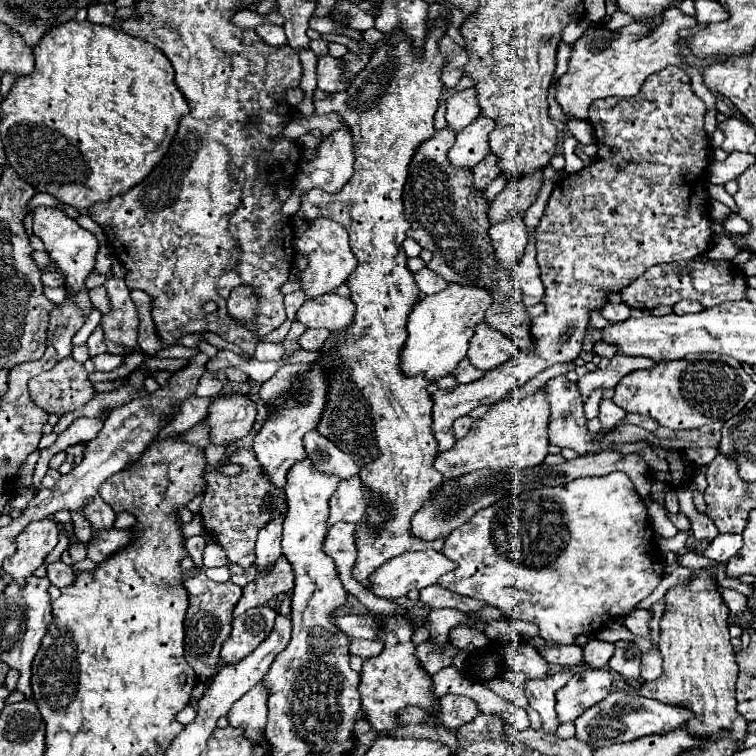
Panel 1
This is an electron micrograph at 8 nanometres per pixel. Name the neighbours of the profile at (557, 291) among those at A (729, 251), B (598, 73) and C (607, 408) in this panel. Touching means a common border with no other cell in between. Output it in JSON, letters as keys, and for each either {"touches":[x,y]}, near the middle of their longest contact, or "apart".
{"A":{"touches":[712,244]},"B":{"touches":[645,81]},"C":"apart"}

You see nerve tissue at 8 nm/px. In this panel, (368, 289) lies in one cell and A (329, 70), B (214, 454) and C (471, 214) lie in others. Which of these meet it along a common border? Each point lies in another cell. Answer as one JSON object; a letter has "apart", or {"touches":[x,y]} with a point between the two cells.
{"A":{"touches":[340,90]},"B":"apart","C":{"touches":[405,183]}}

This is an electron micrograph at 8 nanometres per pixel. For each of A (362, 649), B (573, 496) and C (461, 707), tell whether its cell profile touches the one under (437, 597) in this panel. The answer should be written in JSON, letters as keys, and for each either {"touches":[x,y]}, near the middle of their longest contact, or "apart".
{"A":"apart","B":{"touches":[461,594]},"C":"apart"}

